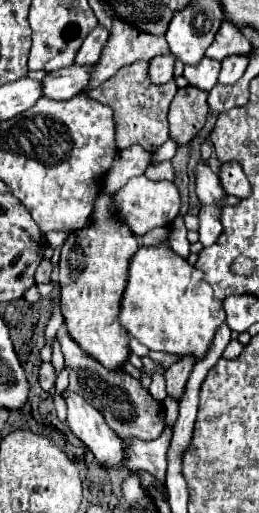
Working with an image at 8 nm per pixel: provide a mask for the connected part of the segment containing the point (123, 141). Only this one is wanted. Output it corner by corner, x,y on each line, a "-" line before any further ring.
136,61
122,67
112,79
106,79
102,87
88,91
88,95
116,111
116,145
118,149
128,149
130,145
140,145
154,153
168,139
168,107
176,95
176,83
168,81
164,85
154,85
148,79
148,63

